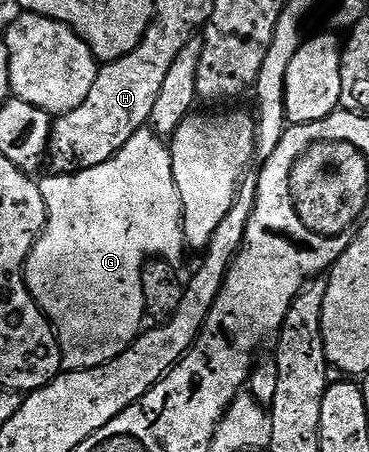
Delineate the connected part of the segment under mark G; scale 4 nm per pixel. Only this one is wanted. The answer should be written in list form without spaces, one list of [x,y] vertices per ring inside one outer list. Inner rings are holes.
[[[150,129],[138,131],[125,143],[115,156],[105,165],[97,165],[93,169],[78,171],[72,175],[48,174],[47,180],[39,183],[41,193],[45,197],[47,206],[47,228],[39,236],[38,241],[27,258],[27,264],[23,267],[23,276],[27,282],[27,288],[37,305],[46,313],[48,321],[54,327],[59,337],[59,348],[63,354],[63,366],[69,371],[84,371],[105,365],[112,357],[119,355],[131,346],[139,338],[144,330],[145,316],[147,315],[147,302],[143,296],[143,264],[152,257],[163,257],[168,253],[167,247],[175,247],[184,242],[183,237],[183,206],[177,189],[177,181],[173,181],[173,161],[171,160],[171,148],[160,136]]]

